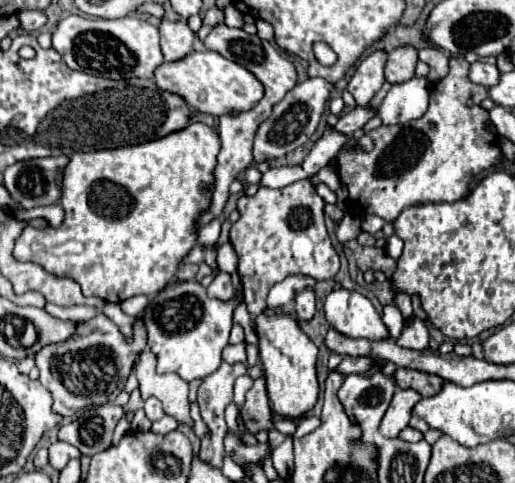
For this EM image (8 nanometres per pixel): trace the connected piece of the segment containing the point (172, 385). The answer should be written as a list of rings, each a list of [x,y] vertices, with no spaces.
[[[145,350],[137,360],[137,380],[141,398],[147,400],[151,396],[159,398],[165,414],[173,416],[179,424],[193,426],[193,418],[189,416],[189,400],[187,400],[187,382],[177,374],[157,374],[157,356]]]

